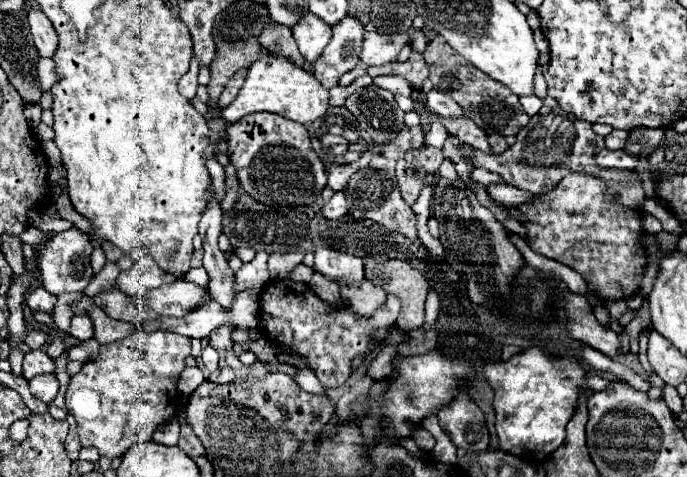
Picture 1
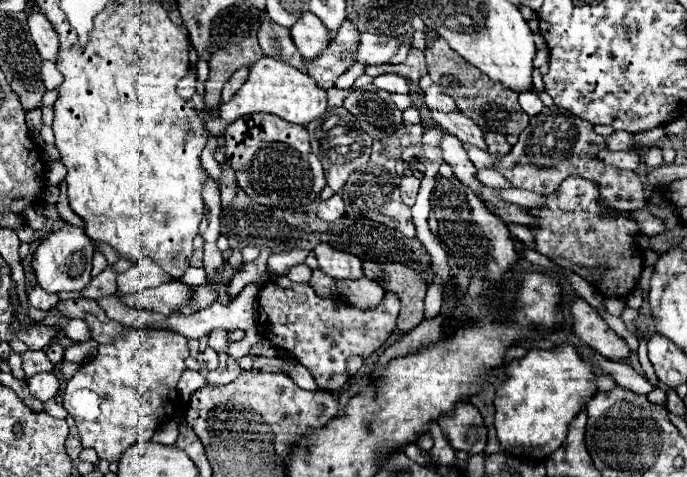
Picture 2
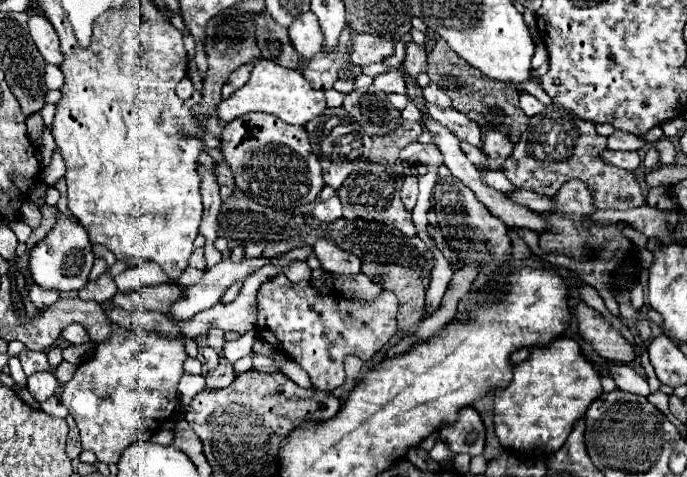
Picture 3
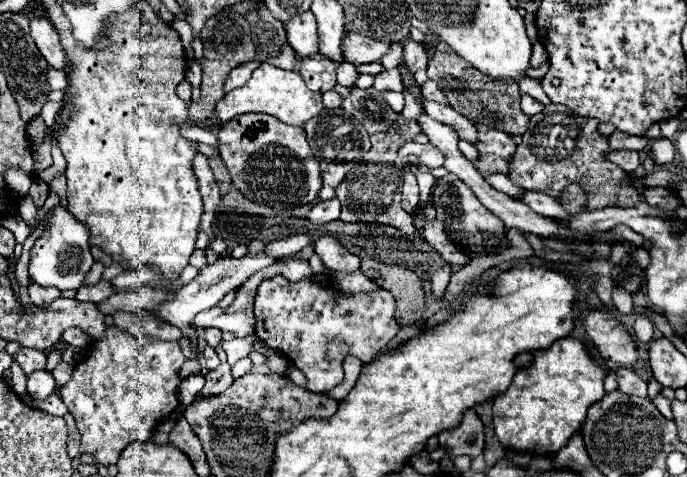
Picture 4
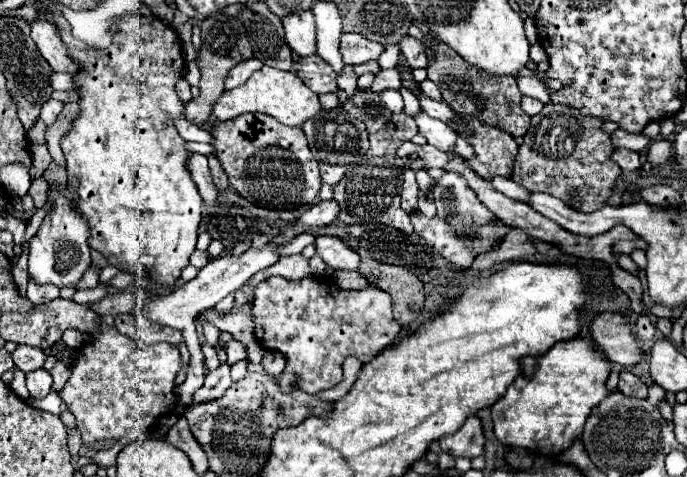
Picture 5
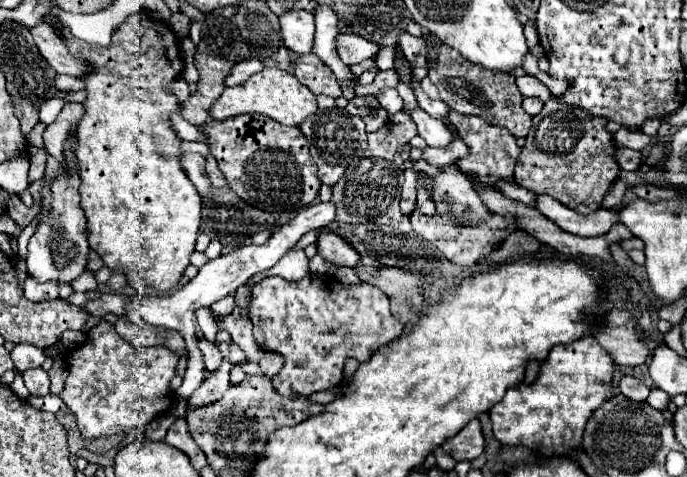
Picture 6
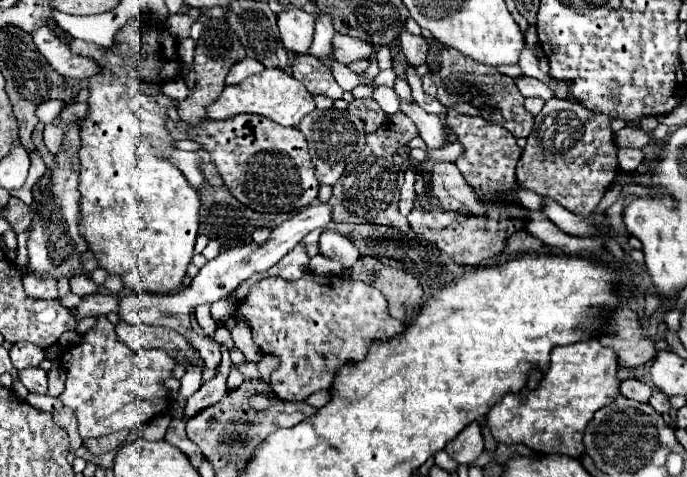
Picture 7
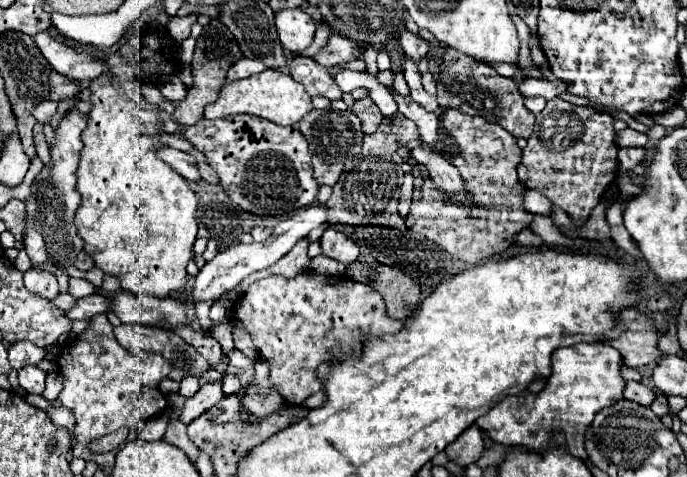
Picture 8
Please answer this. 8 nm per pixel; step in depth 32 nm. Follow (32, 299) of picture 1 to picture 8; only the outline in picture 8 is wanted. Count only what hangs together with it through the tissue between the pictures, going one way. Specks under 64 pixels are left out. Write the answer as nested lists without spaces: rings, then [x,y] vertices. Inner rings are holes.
[[[28,270],[24,272],[24,286],[30,294],[36,294],[40,298],[56,298],[58,296],[58,282],[52,274],[42,272],[42,270]]]

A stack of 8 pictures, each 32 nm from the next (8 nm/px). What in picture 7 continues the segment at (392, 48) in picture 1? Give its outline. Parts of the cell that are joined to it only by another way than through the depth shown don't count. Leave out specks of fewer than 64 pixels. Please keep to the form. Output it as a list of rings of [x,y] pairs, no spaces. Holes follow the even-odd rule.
[[[336,34],[334,42],[334,56],[336,60],[340,60],[342,64],[352,64],[358,60],[366,60],[374,54],[374,44],[364,42],[360,38],[354,36],[344,36],[344,34]]]

